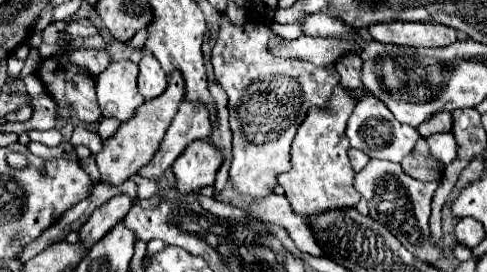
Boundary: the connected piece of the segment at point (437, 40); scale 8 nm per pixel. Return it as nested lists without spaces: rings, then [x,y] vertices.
[[[373,23],[367,27],[369,35],[379,43],[409,45],[409,47],[447,47],[457,41],[457,33],[451,27],[437,23]]]

